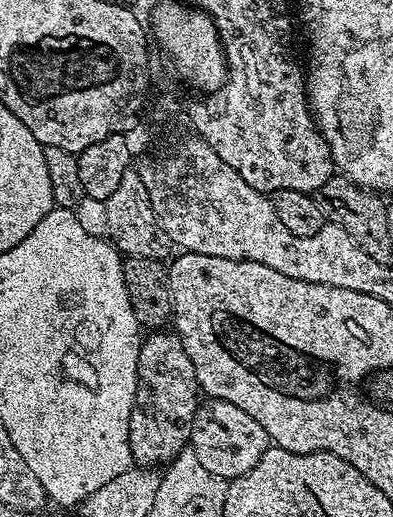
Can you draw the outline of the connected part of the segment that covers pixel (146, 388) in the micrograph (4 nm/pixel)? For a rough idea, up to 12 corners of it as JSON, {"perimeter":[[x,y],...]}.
{"perimeter":[[172,330],[140,341],[133,461],[167,466],[189,447],[201,395]]}

